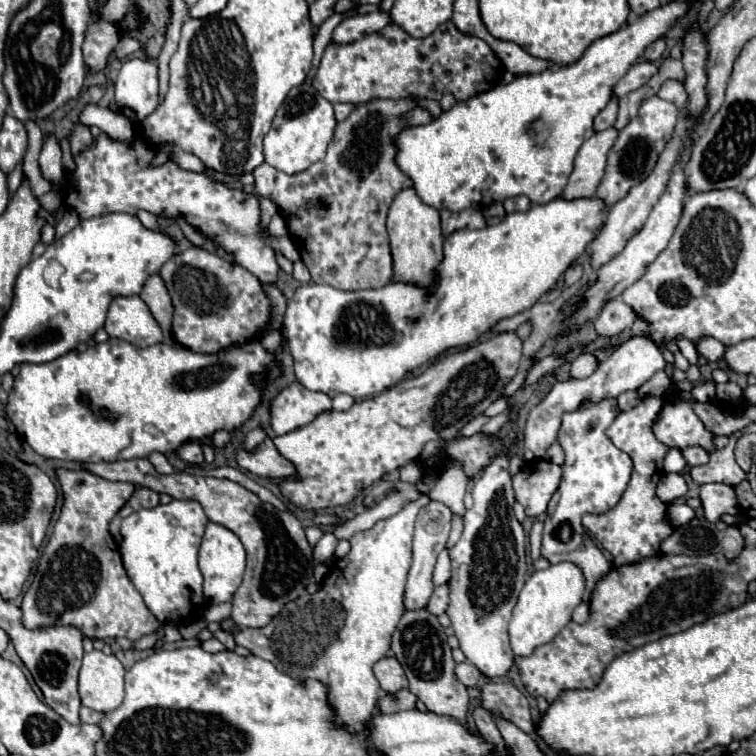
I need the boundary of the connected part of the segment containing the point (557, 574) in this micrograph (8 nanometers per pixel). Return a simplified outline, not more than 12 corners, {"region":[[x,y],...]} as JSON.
{"region":[[574,563],[534,571],[518,595],[510,645],[530,655],[582,603]]}

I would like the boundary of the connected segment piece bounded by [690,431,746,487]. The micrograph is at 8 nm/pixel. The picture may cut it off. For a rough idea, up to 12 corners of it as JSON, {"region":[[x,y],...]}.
{"region":[[730,443],[712,453],[708,465],[692,467],[690,477],[698,485],[726,483],[734,487],[746,473],[734,461]]}

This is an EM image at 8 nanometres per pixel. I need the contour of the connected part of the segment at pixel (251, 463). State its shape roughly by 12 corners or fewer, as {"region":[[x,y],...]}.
{"region":[[272,439],[240,451],[242,469],[262,479],[298,479]]}

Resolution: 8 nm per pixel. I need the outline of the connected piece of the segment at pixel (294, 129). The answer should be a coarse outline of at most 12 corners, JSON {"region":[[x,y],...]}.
{"region":[[308,83],[294,87],[264,137],[288,175],[326,155],[336,119]]}

